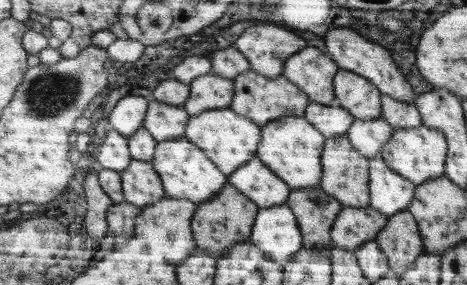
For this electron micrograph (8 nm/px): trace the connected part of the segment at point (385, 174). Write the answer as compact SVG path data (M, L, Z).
M379 154L370 158L370 205L387 217L407 209L416 185L410 179L391 171Z

